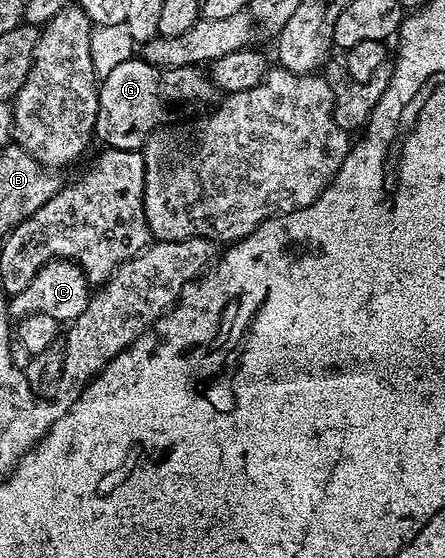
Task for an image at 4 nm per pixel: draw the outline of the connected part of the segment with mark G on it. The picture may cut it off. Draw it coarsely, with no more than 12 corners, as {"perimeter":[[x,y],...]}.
{"perimeter":[[119,62],[97,89],[96,139],[137,150],[214,95],[200,67]]}

